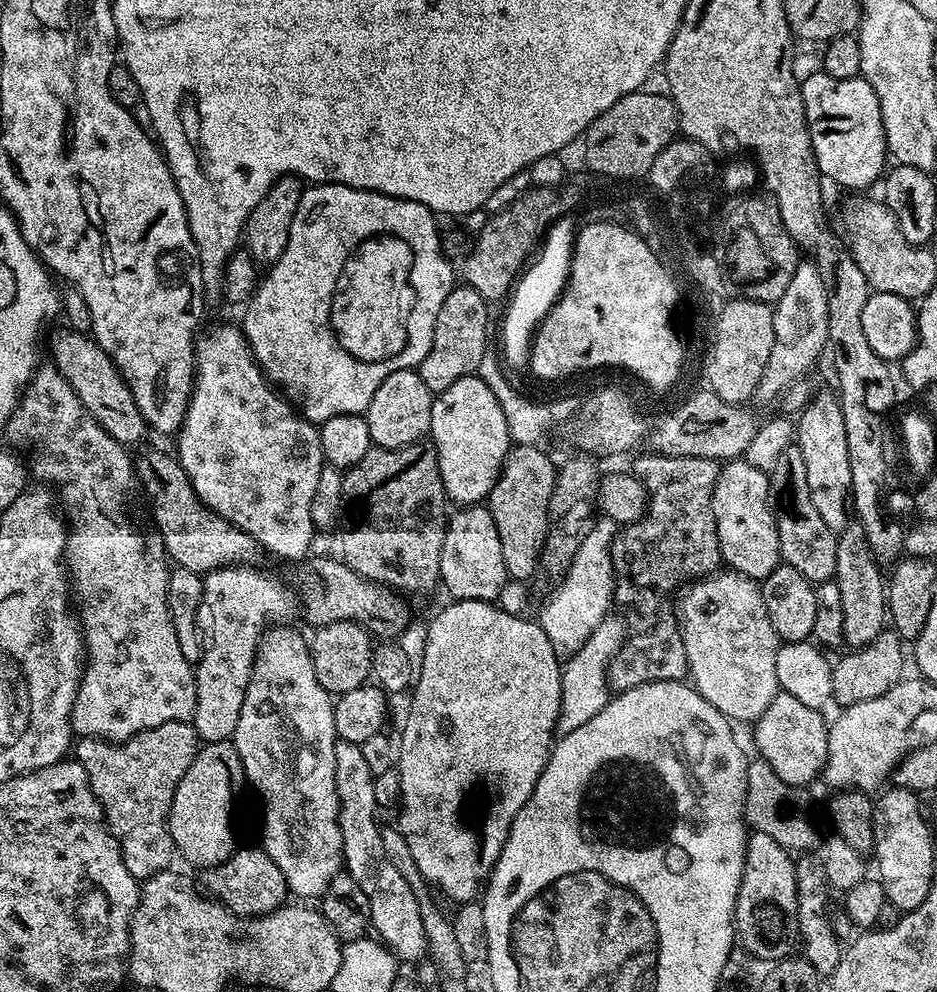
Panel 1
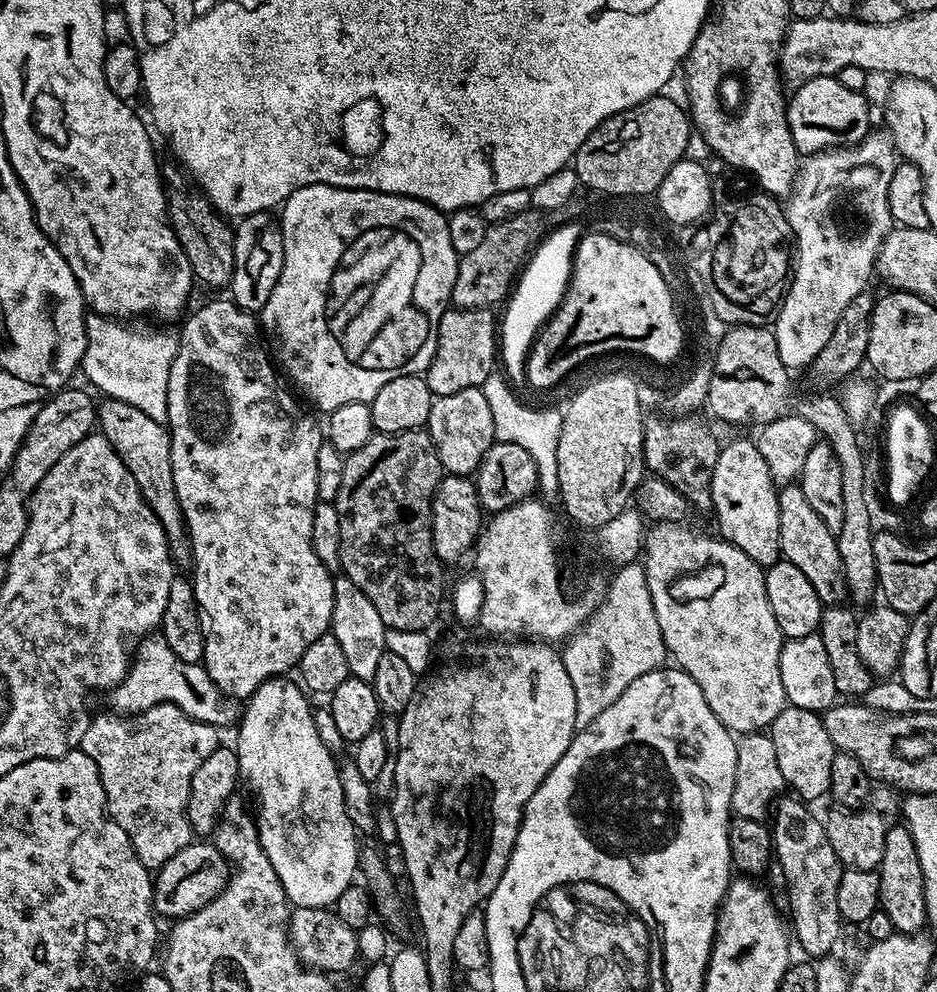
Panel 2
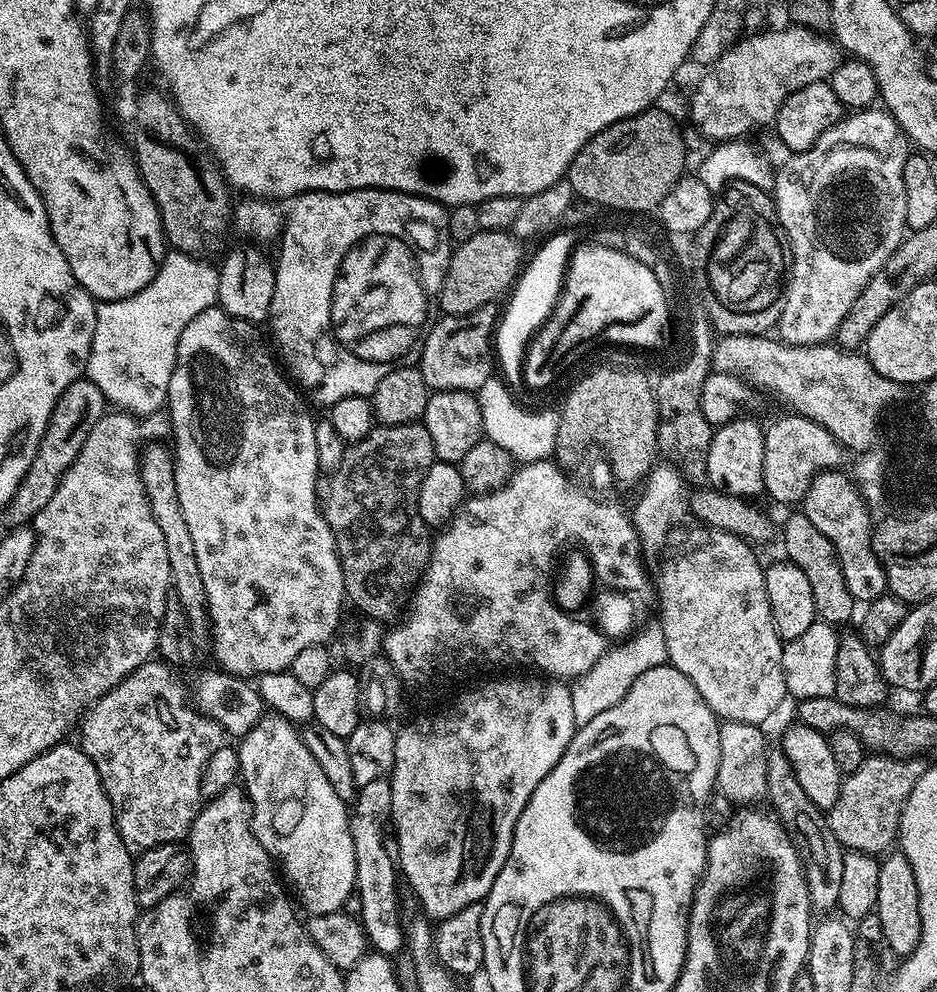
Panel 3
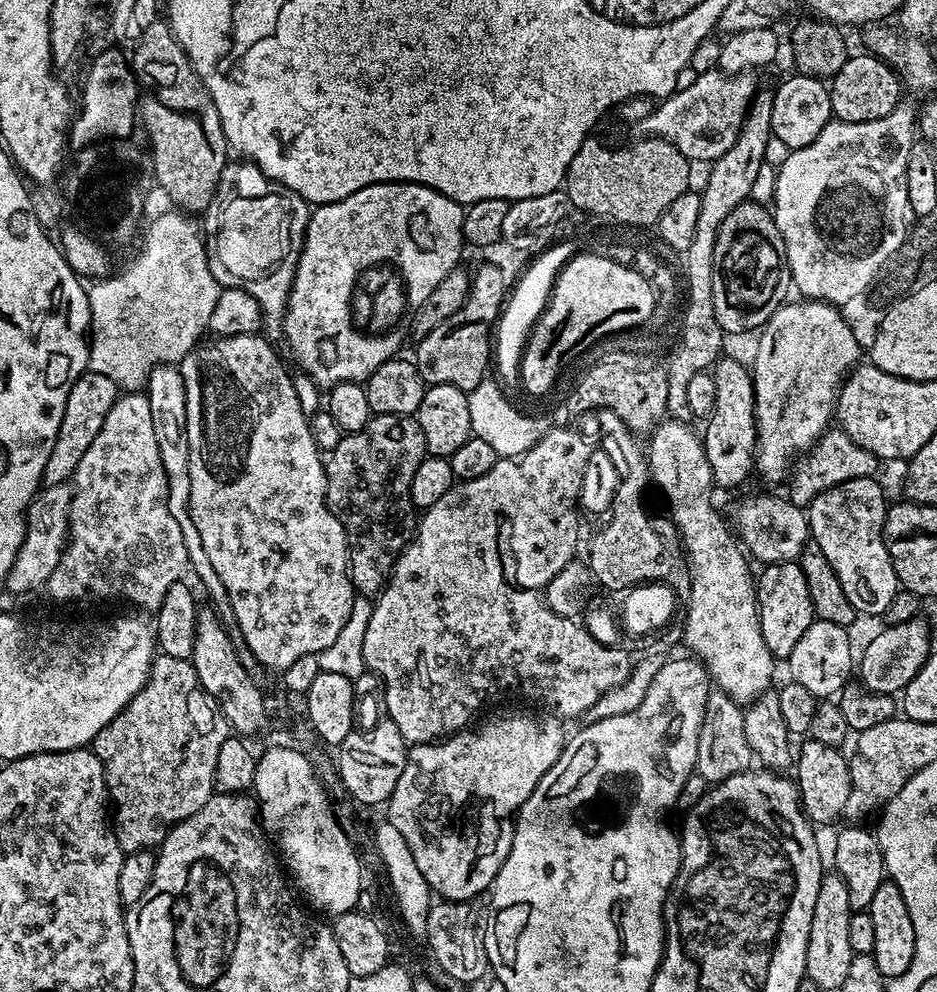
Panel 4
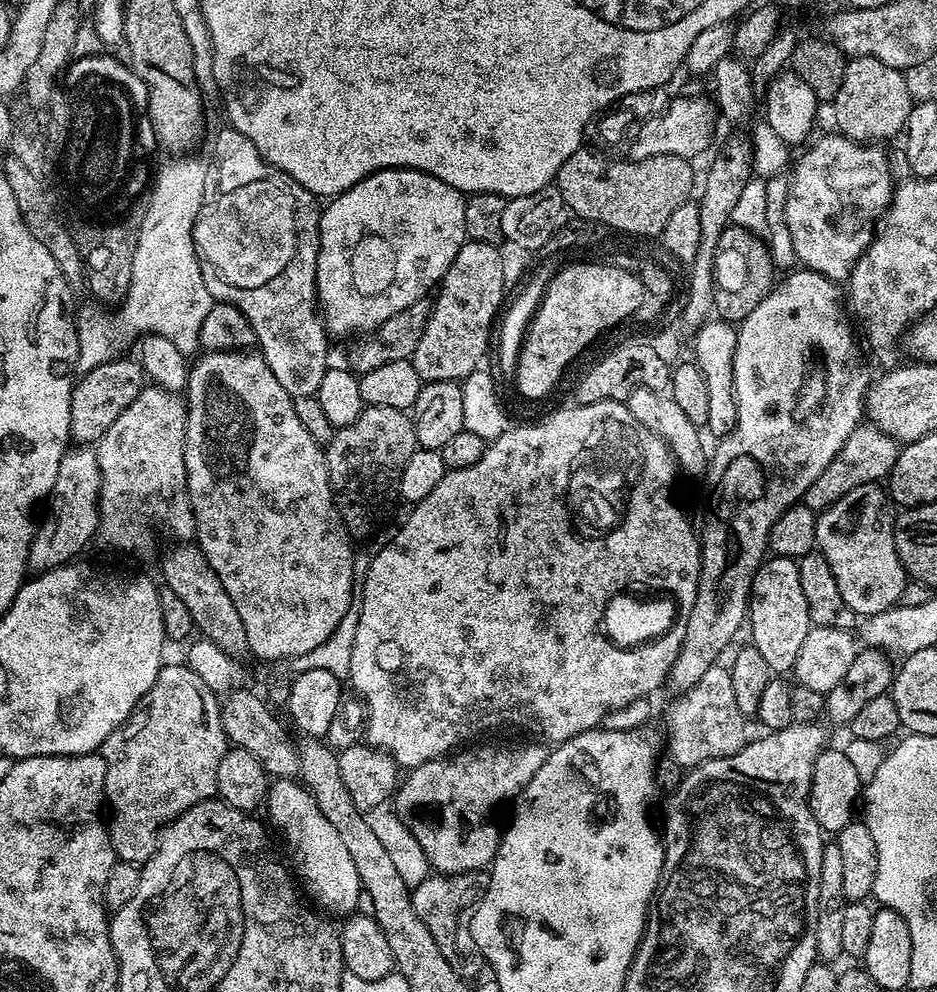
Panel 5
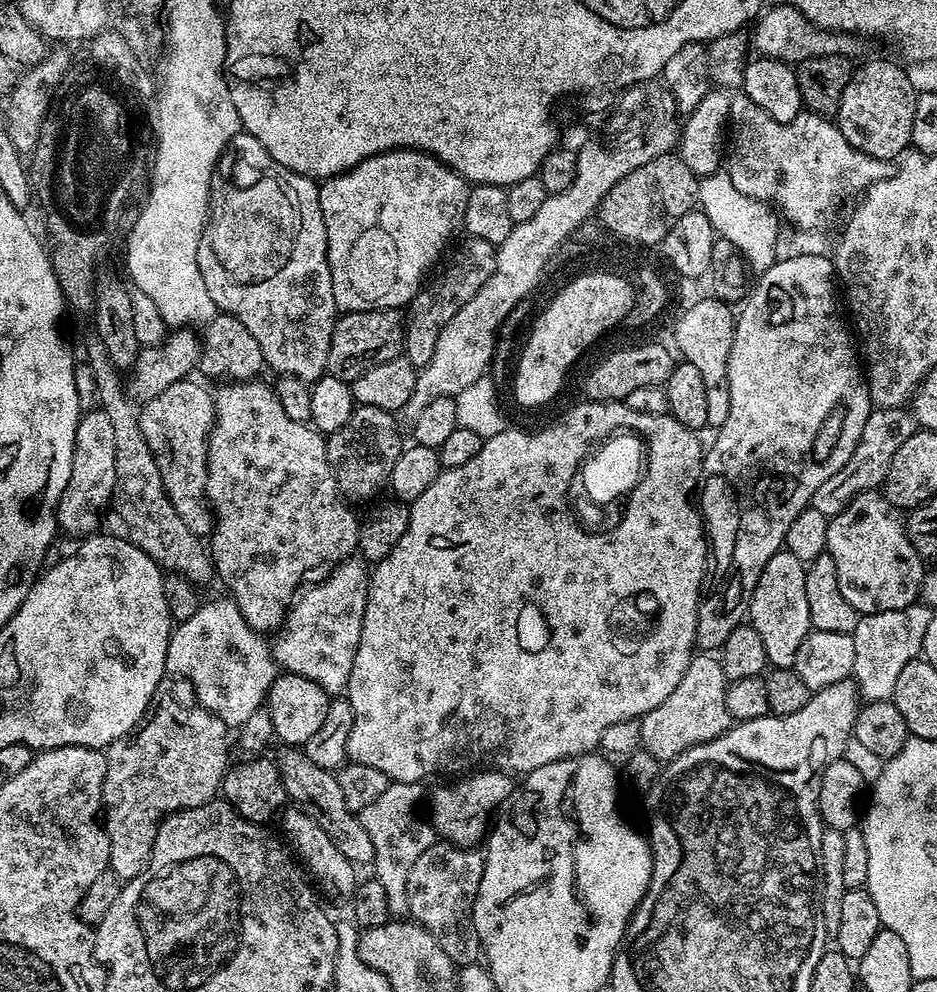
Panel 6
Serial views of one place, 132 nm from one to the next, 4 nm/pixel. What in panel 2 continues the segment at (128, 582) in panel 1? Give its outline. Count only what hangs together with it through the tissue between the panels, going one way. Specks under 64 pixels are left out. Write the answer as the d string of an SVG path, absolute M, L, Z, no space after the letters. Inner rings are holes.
M149 634L143 637L135 648L128 673L111 689L111 711L122 716L136 716L140 712L150 710L150 706L173 704L181 708L190 718L200 720L204 724L223 726L223 724L237 723L237 709L235 712L234 709L224 705L225 697L218 690L218 686L214 686L203 663L182 662L182 658L178 658L178 654L170 650L170 646L160 634Z

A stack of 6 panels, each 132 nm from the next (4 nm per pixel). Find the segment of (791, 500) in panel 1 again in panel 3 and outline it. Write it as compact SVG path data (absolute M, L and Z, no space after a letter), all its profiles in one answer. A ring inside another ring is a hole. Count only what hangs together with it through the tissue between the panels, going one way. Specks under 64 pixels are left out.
M803 511L793 512L796 513L784 524L783 555L791 564L798 566L798 570L802 570L802 574L806 574L810 581L817 617L825 624L841 626L855 614L856 608L858 612L858 601L850 594L850 590L846 590L846 578L842 578L842 566L830 538L826 538L826 534L822 534L822 530L818 530L818 526L814 526L814 522L810 522Z

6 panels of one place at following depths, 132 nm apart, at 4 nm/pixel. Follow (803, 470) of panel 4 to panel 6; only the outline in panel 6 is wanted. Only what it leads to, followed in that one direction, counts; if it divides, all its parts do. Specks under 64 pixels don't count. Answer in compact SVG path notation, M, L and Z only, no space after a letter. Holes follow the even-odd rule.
M873 407L866 418L866 426L862 426L862 438L854 446L854 454L850 454L850 462L842 466L818 490L814 490L810 507L826 517L834 517L851 503L858 494L879 489L886 478L886 470L890 470L890 462L894 462L894 454L898 454L902 442L910 438L918 430L916 417L903 407L880 409Z

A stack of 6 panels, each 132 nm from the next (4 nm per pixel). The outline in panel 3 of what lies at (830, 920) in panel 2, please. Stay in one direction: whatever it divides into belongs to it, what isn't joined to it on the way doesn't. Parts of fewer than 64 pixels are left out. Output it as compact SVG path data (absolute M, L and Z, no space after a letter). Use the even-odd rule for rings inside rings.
M769 747L766 754L766 786L768 787L767 803L772 803L771 811L775 813L787 830L792 841L800 850L800 861L804 863L808 897L813 909L834 908L838 905L838 893L842 890L842 858L845 849L841 848L838 838L830 830L825 813L802 790L798 778L794 774L794 766L790 766L790 758L786 758L783 747Z

